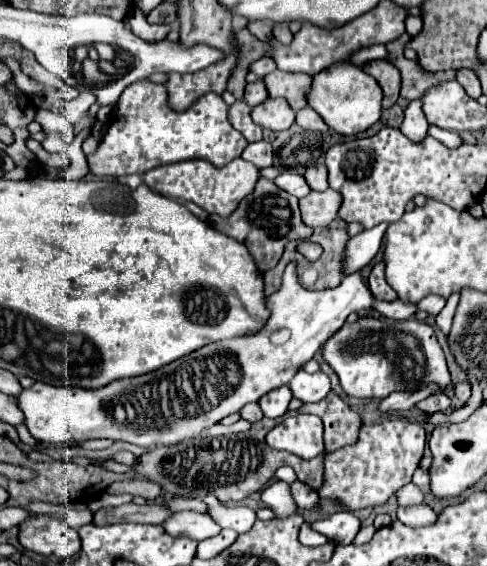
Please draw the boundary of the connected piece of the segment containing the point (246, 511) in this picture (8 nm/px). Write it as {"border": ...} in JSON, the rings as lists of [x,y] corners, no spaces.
{"border":[[[207,494],[204,502],[207,504],[207,514],[211,518],[215,518],[215,522],[219,526],[231,528],[239,534],[247,532],[253,526],[253,522],[257,520],[257,516],[251,508],[247,508],[247,506],[225,506],[213,494]]]}

